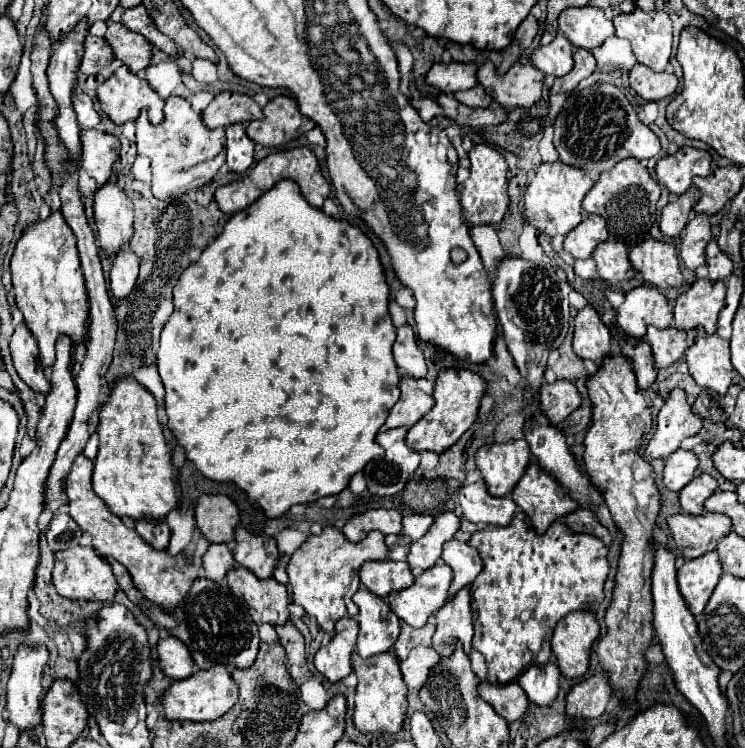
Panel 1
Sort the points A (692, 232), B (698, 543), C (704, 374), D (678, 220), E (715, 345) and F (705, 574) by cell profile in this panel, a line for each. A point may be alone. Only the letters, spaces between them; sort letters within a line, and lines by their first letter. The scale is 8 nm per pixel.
A
B
C E
D
F

